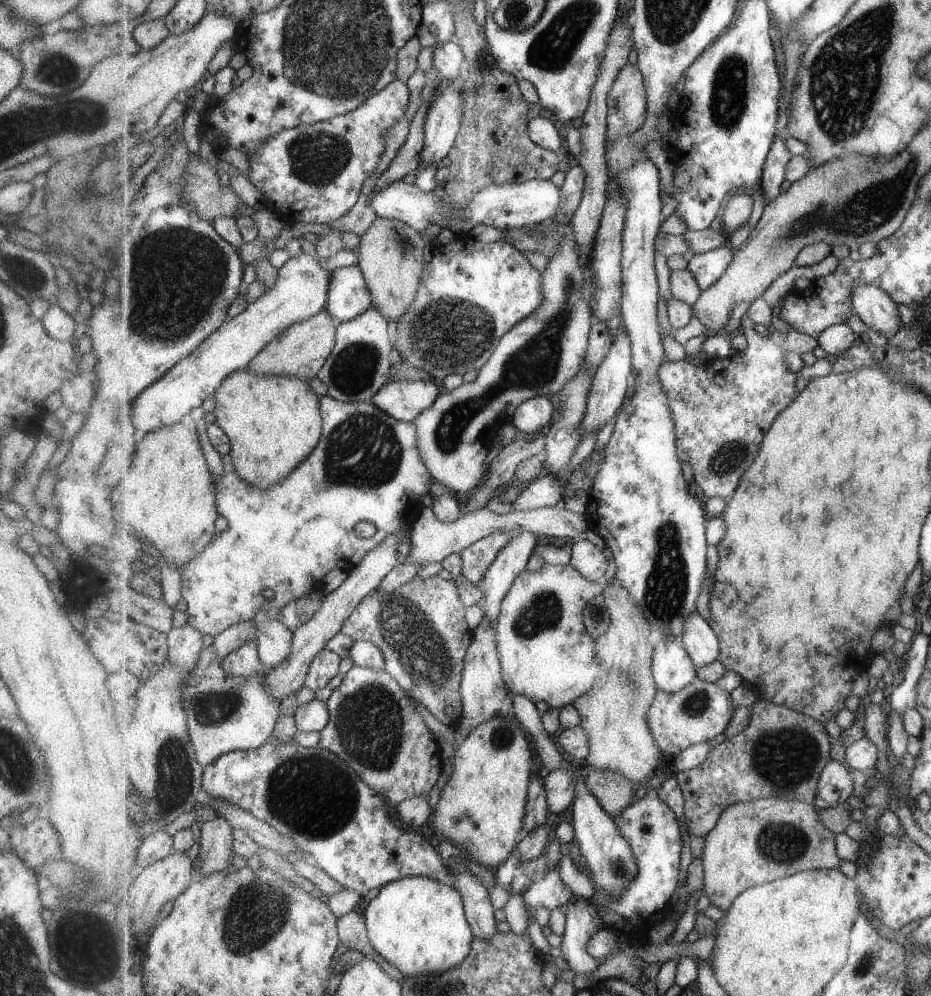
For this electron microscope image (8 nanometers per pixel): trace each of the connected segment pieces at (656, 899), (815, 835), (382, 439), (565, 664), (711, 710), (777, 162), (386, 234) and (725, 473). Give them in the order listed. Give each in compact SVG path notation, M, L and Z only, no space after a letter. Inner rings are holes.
M647 787L646 795L642 799L635 801L628 809L614 816L613 820L621 834L629 841L637 861L638 873L633 882L620 895L611 896L607 891L600 891L600 888L595 886L595 882L591 880L594 878L594 872L581 852L580 862L584 867L583 873L593 884L595 894L589 900L592 900L597 912L600 916L609 911L621 916L628 923L629 930L617 935L619 940L626 942L628 946L641 947L645 943L649 930L673 912L671 898L679 886L683 840L681 840L675 811L663 802L657 791L651 787Z
M784 797L732 804L704 838L702 890L711 904L726 914L748 888L803 871L835 870L841 866L835 840L837 833L825 826L815 804Z
M326 394L320 398L320 407L324 416L324 433L320 443L315 447L312 454L304 460L304 463L301 463L295 471L290 472L284 481L261 490L258 486L246 481L246 478L242 477L232 466L225 467L225 472L216 477L217 508L220 515L227 520L228 528L226 531L217 534L217 538L213 539L213 542L184 569L179 569L182 582L182 597L187 602L187 624L201 631L203 635L209 634L212 637L216 637L221 631L227 630L230 626L253 619L260 611L274 611L278 613L292 600L297 600L321 589L321 582L332 570L341 569L348 573L352 571L353 567L362 562L368 552L381 545L383 540L389 535L398 534L402 536L400 559L402 563L408 562L412 526L424 509L423 504L421 504L421 496L427 493L430 494L430 484L434 481L431 471L424 463L424 459L418 449L418 430L415 423L397 420L390 414L384 413L371 401L343 402ZM363 520L373 524L376 531L370 537L359 538L355 534L355 526L359 522L363 522Z
M571 562L567 565L551 565L547 563L539 570L525 569L521 572L521 574L515 579L511 590L502 600L501 612L498 616L496 626L497 644L504 672L503 676L513 695L526 696L534 703L539 702L539 700L544 700L551 708L562 709L564 706L573 705L577 698L586 695L589 690L596 686L596 682L600 678L600 672L602 669L600 650L598 649L596 640L587 632L587 627L585 626L585 608L587 608L587 604L589 604L591 600L602 595L605 589L606 588L603 586L602 582L585 578L585 575L582 575L580 571L571 564Z
M700 678L676 693L658 689L648 712L648 723L667 761L673 762L690 746L709 742L711 738L724 734L736 709L729 693Z
M782 139L773 143L762 176L762 192L769 201L781 194L781 184L785 182L785 168L791 162L793 154Z
M378 216L362 236L360 245L358 246L357 257L357 264L364 272L369 290L372 292L373 305L377 305L382 310L382 313L390 320L391 324L396 326L396 322L415 300L424 266L429 260L428 244L423 234L417 232L406 222Z
M770 325L771 335L768 338L747 336L749 348L743 352L731 351L727 357L711 357L703 366L691 364L684 359L674 363L667 361L660 368L661 382L672 402L680 457L682 461L690 464L693 478L702 488L706 498L711 496L723 497L725 500L731 498L740 485L743 474L753 466L760 455L761 445L772 424L798 397L795 388L797 374L787 368L785 354L794 352L802 356L813 352L817 346L820 346L820 342L787 325L790 329L785 338Z

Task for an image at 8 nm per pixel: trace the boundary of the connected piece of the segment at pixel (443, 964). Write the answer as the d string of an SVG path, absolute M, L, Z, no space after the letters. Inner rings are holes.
M407 877L384 885L364 912L368 938L374 950L393 964L404 978L430 977L459 966L472 953L475 940L472 926L467 920L464 900L455 888L429 877Z

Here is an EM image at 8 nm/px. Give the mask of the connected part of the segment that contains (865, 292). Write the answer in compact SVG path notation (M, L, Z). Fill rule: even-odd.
M856 285L852 303L854 312L871 329L885 336L896 335L905 328L899 306L892 295L877 285Z

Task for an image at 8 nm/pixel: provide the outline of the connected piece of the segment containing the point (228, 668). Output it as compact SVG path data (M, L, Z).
M249 641L247 645L232 652L221 660L221 668L229 677L252 679L255 675L267 672L258 649L258 641Z

